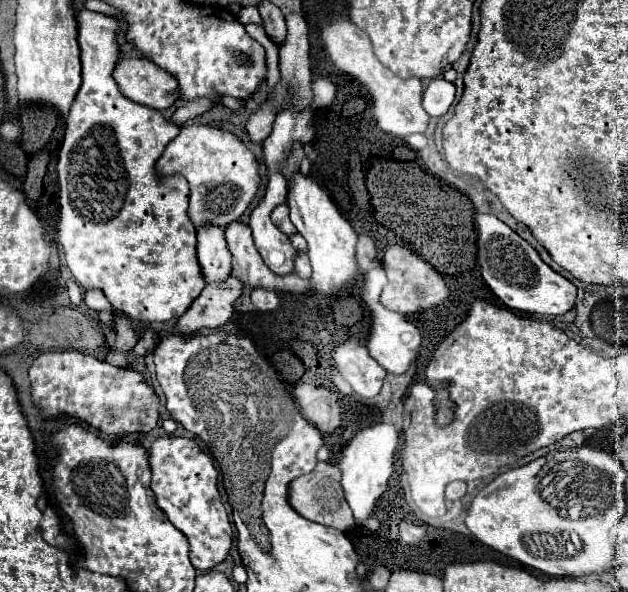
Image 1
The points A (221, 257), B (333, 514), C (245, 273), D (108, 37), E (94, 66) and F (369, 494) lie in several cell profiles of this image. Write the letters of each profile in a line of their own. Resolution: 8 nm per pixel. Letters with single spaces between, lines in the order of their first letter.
A
B
C
D E
F

